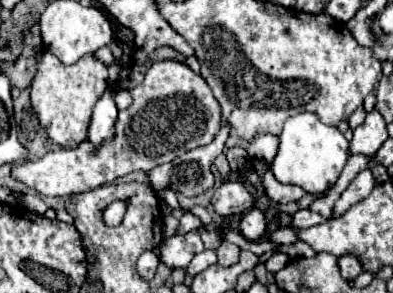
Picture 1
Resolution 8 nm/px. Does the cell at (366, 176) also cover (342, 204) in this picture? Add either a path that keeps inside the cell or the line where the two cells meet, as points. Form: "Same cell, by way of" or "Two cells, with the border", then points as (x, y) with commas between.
Same cell, by way of (361, 192)

